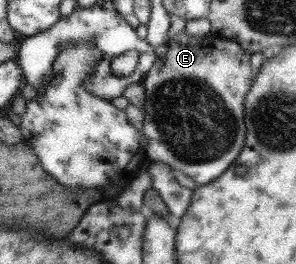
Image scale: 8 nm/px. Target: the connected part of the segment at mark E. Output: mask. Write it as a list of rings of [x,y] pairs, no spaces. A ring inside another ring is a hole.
[[[182,29],[169,41],[141,83],[146,95],[141,131],[146,145],[142,150],[151,163],[165,163],[170,169],[187,175],[197,186],[214,181],[231,166],[244,145],[242,105],[254,80],[248,61],[250,56],[235,41],[217,35],[190,37]]]

